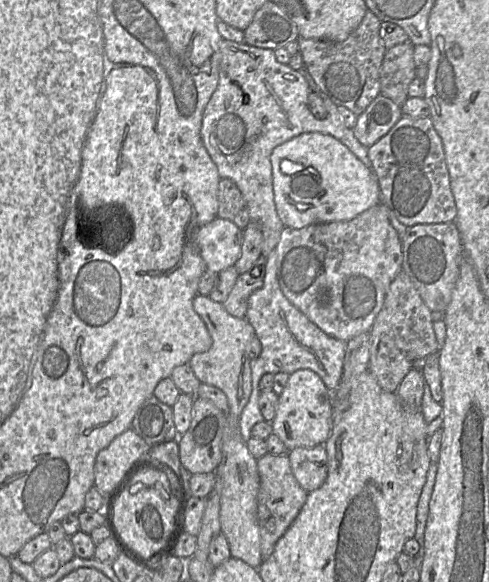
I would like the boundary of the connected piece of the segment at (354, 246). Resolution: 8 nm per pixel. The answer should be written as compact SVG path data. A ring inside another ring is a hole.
M379 203L378 205L374 205L368 208L367 210L357 215L355 218L348 221L318 223L300 229L294 229L290 227L283 227L282 229L280 239L275 248L277 256L277 279L280 288L286 298L294 306L296 306L320 329L332 337L342 341L348 341L361 333L369 333L376 315L382 308L389 285L394 280L396 275L402 270L402 241L396 230L390 224L388 220L388 214L389 208L383 203Z

